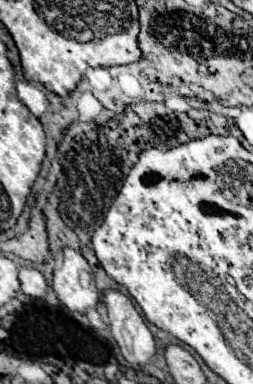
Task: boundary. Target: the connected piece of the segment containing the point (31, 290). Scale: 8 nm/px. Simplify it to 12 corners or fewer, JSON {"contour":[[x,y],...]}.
{"contour":[[20,266],[22,292],[30,298],[46,296],[46,278]]}

